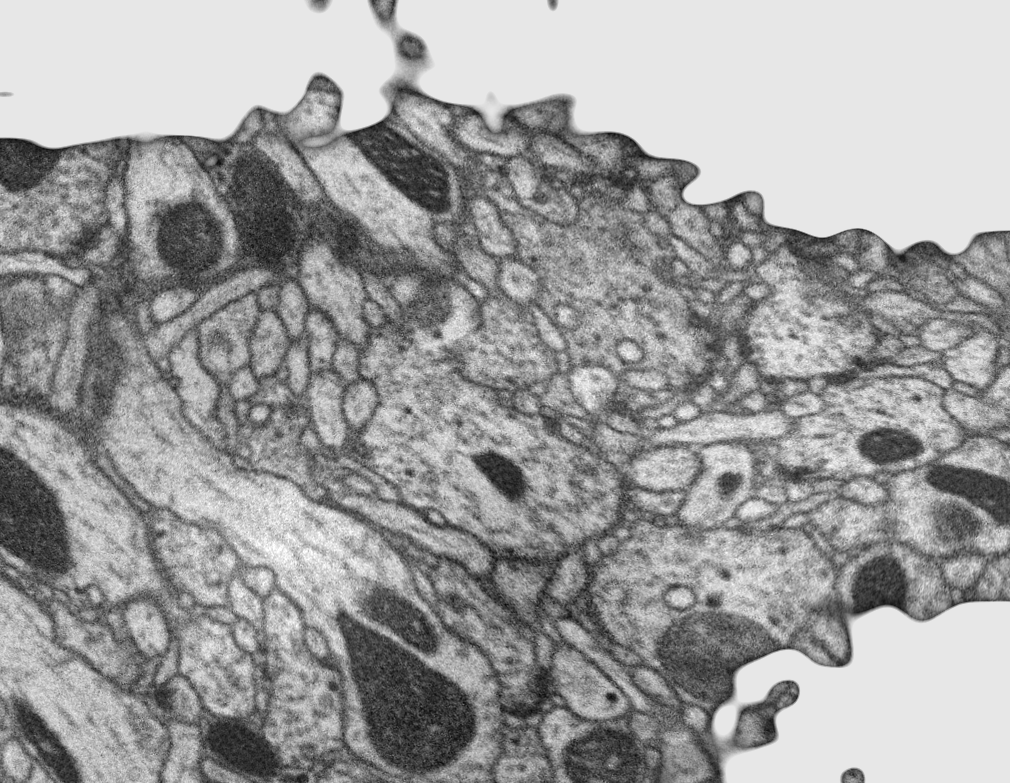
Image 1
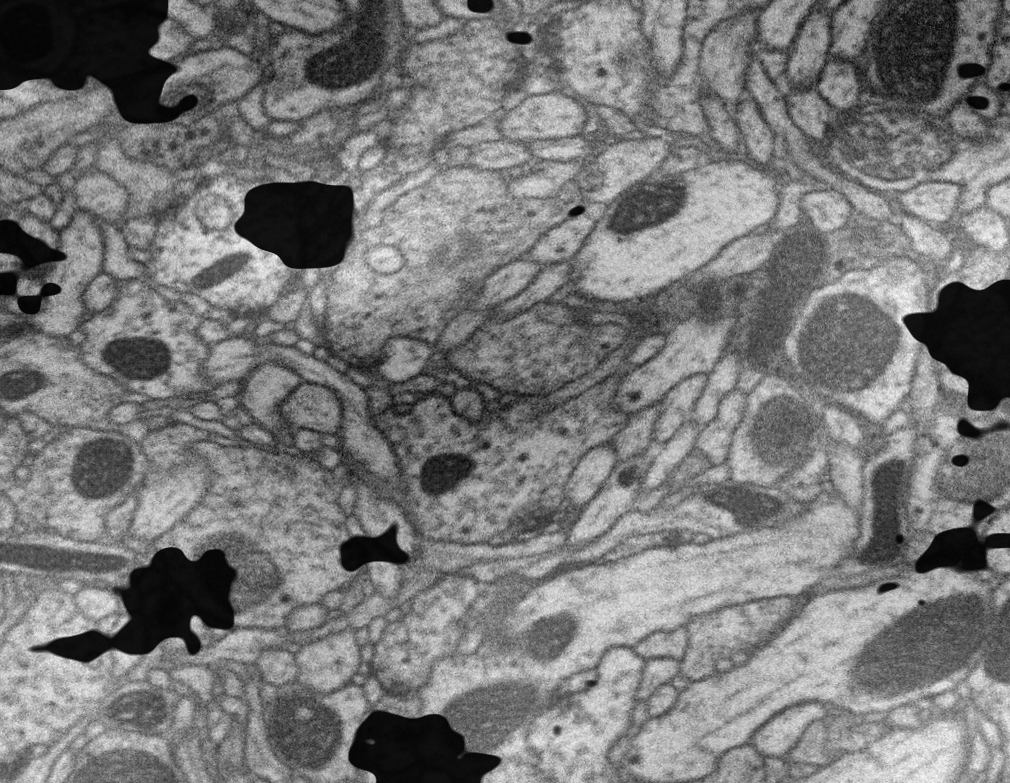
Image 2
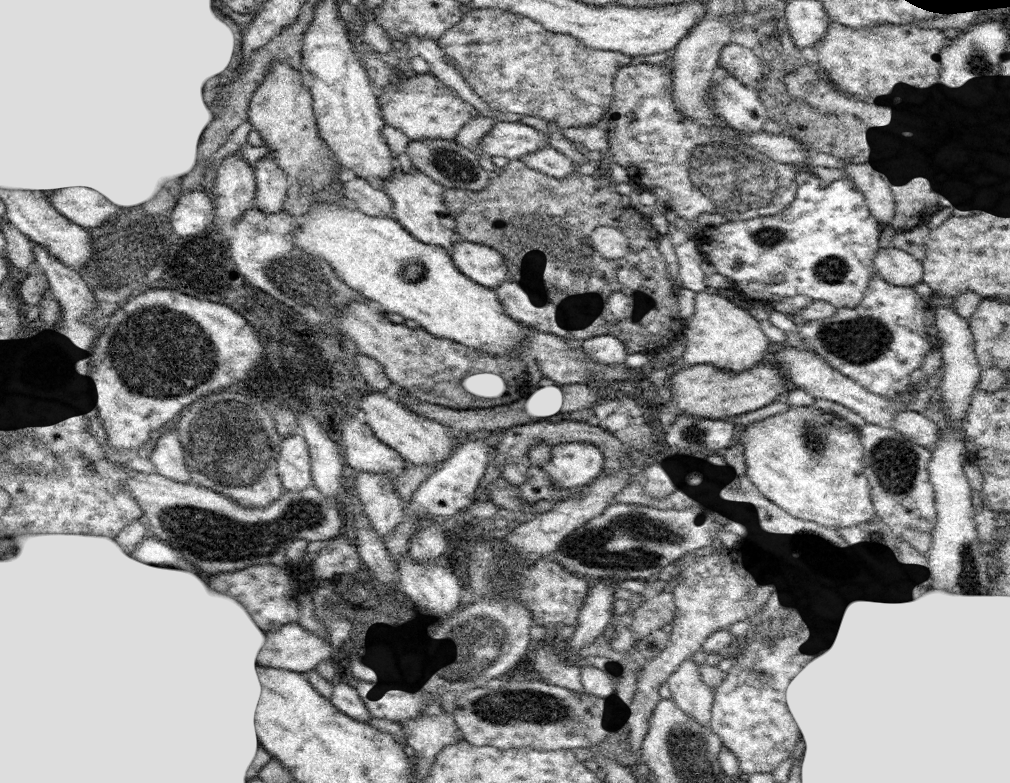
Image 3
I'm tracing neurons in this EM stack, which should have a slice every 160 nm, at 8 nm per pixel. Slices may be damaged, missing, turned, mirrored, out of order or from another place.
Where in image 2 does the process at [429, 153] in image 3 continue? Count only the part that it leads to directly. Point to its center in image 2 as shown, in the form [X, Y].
[548, 176]

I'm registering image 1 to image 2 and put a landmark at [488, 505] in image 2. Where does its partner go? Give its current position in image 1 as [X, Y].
[449, 479]

